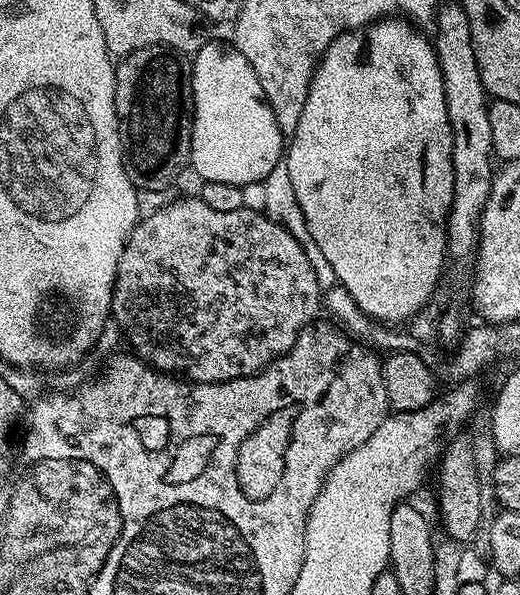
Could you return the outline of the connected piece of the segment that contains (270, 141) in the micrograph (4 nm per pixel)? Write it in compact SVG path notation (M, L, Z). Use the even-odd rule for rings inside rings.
M202 42L201 48L191 59L193 73L193 136L189 162L191 171L201 181L227 181L236 187L245 187L249 183L260 184L275 165L283 159L283 136L279 125L275 125L275 113L267 105L263 85L251 69L251 61L239 53L232 42Z

